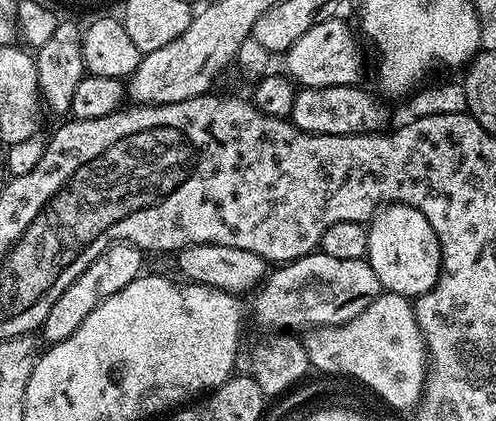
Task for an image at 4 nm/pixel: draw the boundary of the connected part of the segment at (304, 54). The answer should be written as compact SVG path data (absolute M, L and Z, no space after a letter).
M341 17L325 19L317 23L295 45L291 45L284 52L284 74L298 88L310 87L323 89L324 87L347 87L358 82L357 79L357 49L349 35L349 29Z

